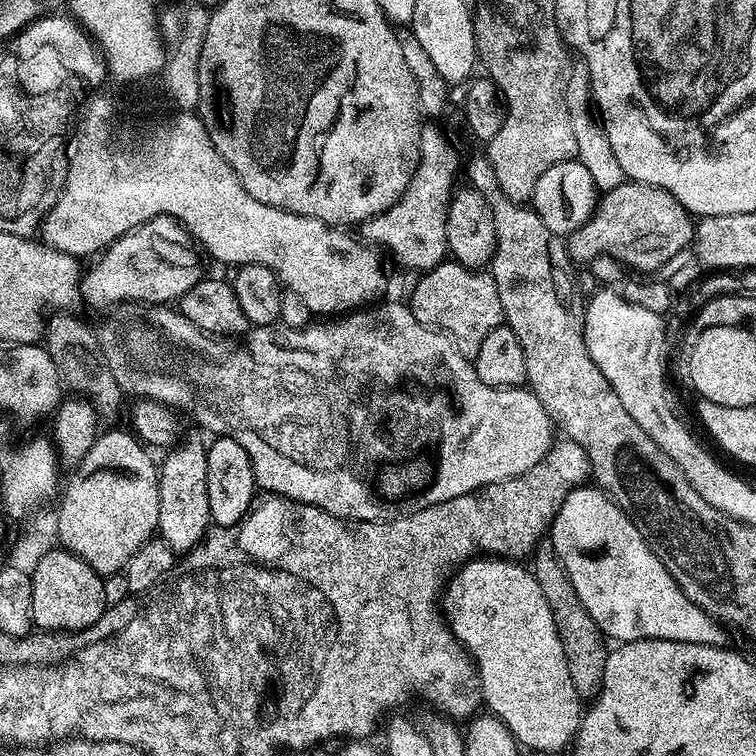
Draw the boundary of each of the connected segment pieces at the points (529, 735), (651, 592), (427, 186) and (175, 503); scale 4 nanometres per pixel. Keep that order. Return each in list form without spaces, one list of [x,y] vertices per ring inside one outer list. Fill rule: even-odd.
[[[473,558],[467,564],[457,568],[452,579],[446,585],[446,591],[442,596],[442,611],[451,627],[452,633],[459,638],[461,644],[468,649],[472,659],[476,661],[476,671],[480,687],[482,689],[482,700],[487,711],[505,724],[510,735],[517,744],[525,749],[533,748],[536,752],[560,752],[564,747],[571,745],[576,738],[576,731],[580,729],[582,719],[582,699],[575,692],[574,684],[570,680],[570,673],[567,670],[566,656],[562,652],[562,643],[559,642],[558,632],[555,630],[554,618],[546,598],[543,597],[542,589],[538,586],[533,573],[520,562],[513,562],[503,558]]]
[[[581,486],[569,494],[558,514],[552,519],[550,539],[557,558],[564,564],[565,572],[577,591],[582,605],[597,623],[603,635],[612,642],[630,640],[673,640],[691,644],[723,645],[725,625],[686,598],[683,588],[655,556],[652,547],[644,541],[644,535],[635,528],[623,510],[599,487]]]
[[[432,122],[425,123],[420,130],[420,165],[414,170],[414,178],[410,178],[410,186],[386,210],[377,216],[371,216],[363,224],[359,225],[358,232],[365,241],[373,242],[375,245],[389,248],[392,256],[400,264],[405,264],[408,268],[420,268],[427,270],[433,268],[435,264],[441,263],[448,252],[446,242],[446,218],[448,217],[448,207],[452,201],[452,193],[457,187],[456,175],[462,172],[462,160],[460,164],[460,152],[448,141],[448,136],[440,128],[435,128]]]
[[[185,439],[167,453],[168,456],[158,464],[158,475],[160,477],[160,501],[158,502],[158,536],[163,540],[173,553],[183,554],[192,549],[195,544],[200,543],[205,532],[210,527],[210,500],[206,494],[206,458],[207,447],[196,440]]]

